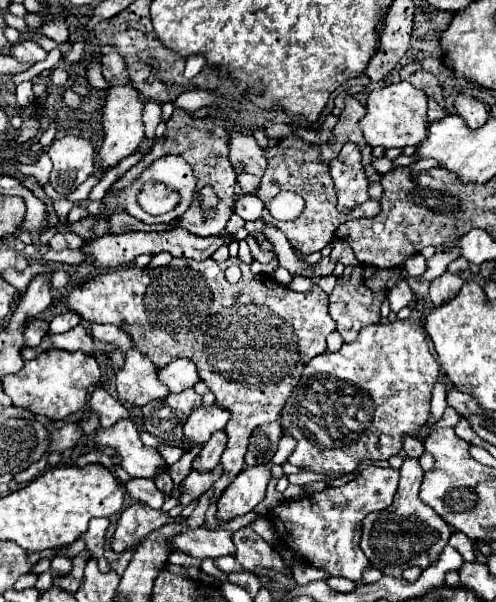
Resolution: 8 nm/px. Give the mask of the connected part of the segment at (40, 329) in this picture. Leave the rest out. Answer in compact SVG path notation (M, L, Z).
M30 320L26 324L26 330L24 330L26 346L28 348L36 348L42 342L42 338L44 338L46 328L48 328L48 322L44 322L44 320Z

